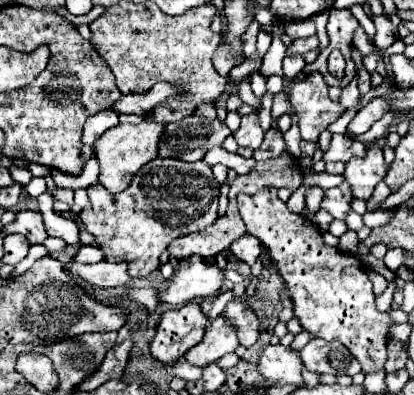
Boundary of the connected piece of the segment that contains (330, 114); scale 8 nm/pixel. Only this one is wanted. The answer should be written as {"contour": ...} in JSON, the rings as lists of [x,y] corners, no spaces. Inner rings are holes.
{"contour":[[[324,78],[296,80],[290,102],[300,118],[300,134],[308,142],[316,142],[318,134],[342,116],[342,106],[328,98]]]}

